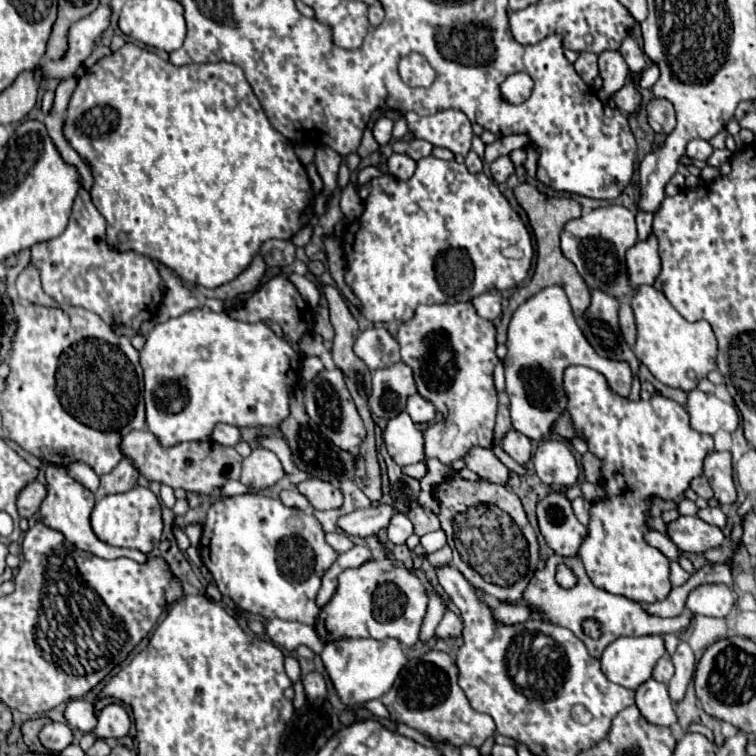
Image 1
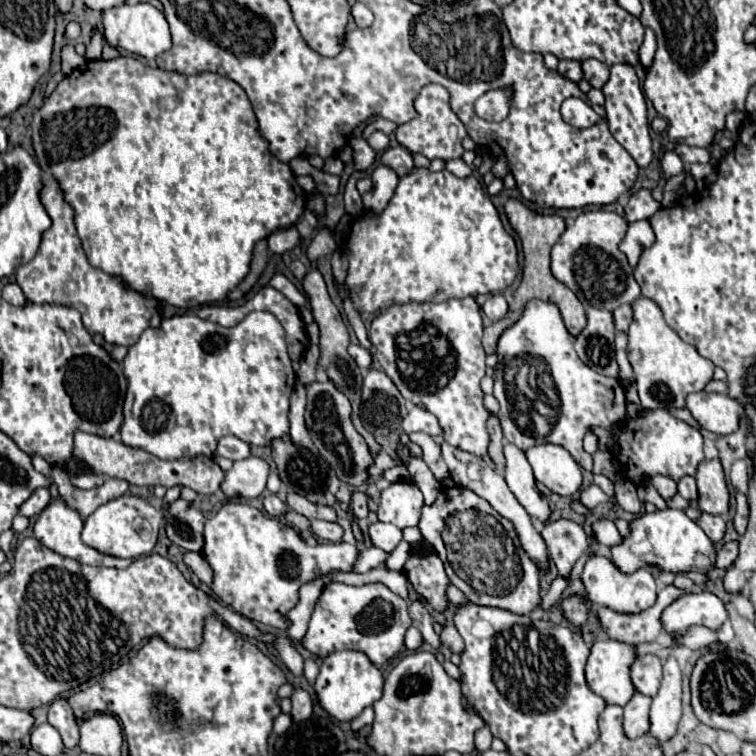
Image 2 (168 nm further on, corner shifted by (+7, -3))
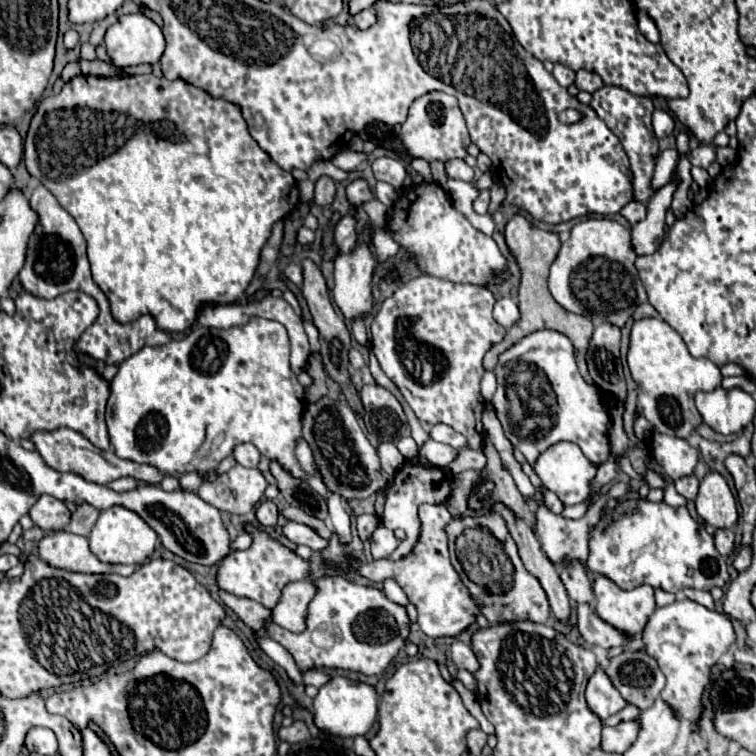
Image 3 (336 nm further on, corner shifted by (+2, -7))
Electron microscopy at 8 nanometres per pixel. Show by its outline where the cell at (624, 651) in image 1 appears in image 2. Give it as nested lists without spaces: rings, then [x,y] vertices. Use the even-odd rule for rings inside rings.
[[[601,638],[591,646],[591,656],[587,660],[587,668],[585,668],[585,676],[587,676],[587,684],[593,688],[593,692],[597,692],[599,696],[605,698],[607,704],[619,704],[625,706],[633,694],[635,694],[635,686],[631,682],[631,666],[637,660],[637,652],[635,646],[627,644],[627,642],[617,642],[611,638]]]

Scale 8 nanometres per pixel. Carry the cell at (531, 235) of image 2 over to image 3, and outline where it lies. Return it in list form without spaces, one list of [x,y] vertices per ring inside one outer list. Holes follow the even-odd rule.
[[[516,214],[510,218],[510,222],[506,224],[506,244],[512,252],[512,256],[516,258],[516,264],[522,272],[522,278],[520,278],[520,288],[518,288],[518,308],[520,308],[520,320],[518,324],[514,324],[508,332],[506,332],[506,338],[496,344],[494,348],[490,348],[490,352],[484,356],[484,368],[486,370],[494,370],[496,362],[498,362],[498,356],[508,350],[512,344],[516,344],[518,340],[522,340],[526,334],[532,334],[536,330],[556,330],[556,332],[562,332],[564,336],[568,336],[576,348],[576,358],[578,358],[578,368],[580,368],[580,374],[586,378],[588,384],[592,384],[590,376],[588,376],[588,370],[586,370],[586,350],[588,350],[588,342],[592,338],[592,332],[594,332],[594,326],[590,320],[586,320],[584,316],[574,316],[570,312],[562,312],[562,308],[558,308],[558,304],[554,304],[554,298],[550,296],[548,292],[548,284],[546,284],[546,276],[548,276],[548,270],[550,270],[550,264],[554,262],[554,256],[558,254],[558,248],[560,248],[560,240],[558,240],[558,234],[554,232],[546,232],[546,230],[540,230],[536,226],[532,226],[524,216]]]

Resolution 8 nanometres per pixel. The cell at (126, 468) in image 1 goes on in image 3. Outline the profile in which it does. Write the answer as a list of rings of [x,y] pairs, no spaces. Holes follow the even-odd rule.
[[[82,504],[76,508],[76,512],[72,514],[72,520],[68,524],[68,532],[72,534],[80,534],[80,536],[88,536],[96,518],[98,518],[98,510],[90,508],[88,504]]]

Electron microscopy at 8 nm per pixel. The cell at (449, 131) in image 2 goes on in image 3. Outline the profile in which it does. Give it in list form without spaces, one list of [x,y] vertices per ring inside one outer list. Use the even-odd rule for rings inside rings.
[[[428,92],[416,98],[410,106],[408,118],[402,124],[402,142],[412,158],[432,160],[450,160],[450,158],[464,158],[466,148],[470,144],[470,136],[466,130],[464,116],[458,108],[458,100],[446,92]]]

